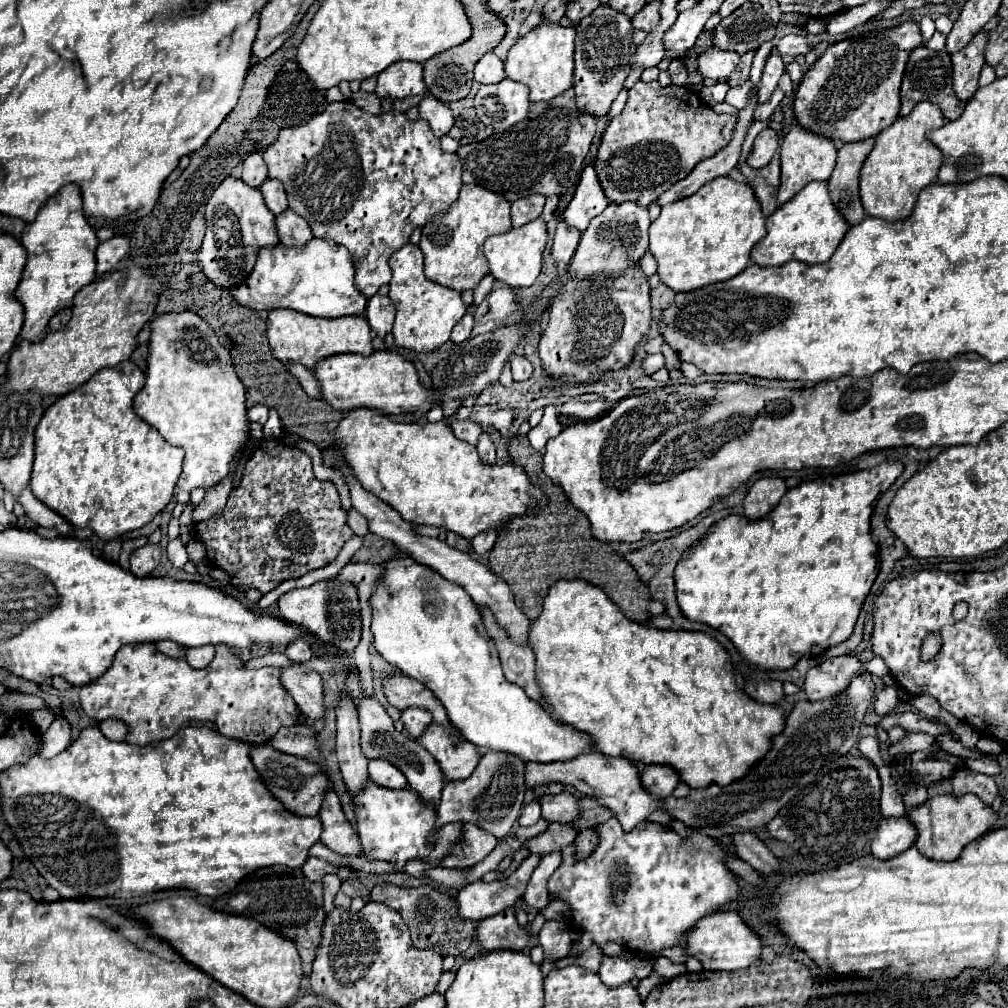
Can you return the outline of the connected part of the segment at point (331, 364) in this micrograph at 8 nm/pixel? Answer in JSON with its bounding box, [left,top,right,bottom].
[312,350,430,416]

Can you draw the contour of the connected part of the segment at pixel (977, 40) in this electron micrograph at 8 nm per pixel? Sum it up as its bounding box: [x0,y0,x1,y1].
[952,32,988,102]

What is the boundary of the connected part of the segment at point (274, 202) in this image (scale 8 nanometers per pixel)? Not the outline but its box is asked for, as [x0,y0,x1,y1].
[260,178,288,214]

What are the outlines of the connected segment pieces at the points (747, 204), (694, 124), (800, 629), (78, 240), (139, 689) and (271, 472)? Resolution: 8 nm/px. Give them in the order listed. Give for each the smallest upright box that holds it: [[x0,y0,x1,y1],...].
[[650,176,764,292],[594,80,736,206],[674,462,902,672],[16,184,100,340],[80,644,306,746],[194,438,354,594]]

